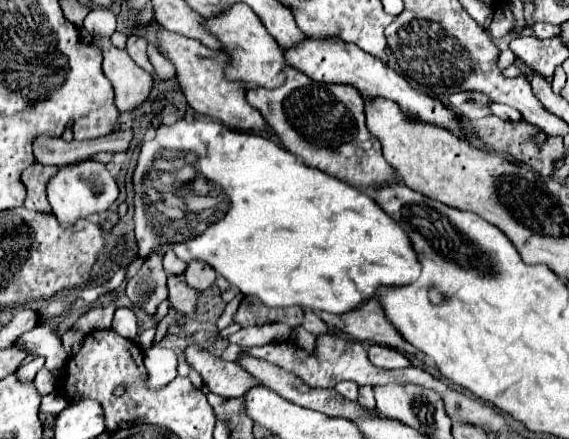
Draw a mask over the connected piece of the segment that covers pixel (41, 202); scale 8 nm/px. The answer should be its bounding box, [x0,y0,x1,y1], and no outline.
[21,164,57,212]

